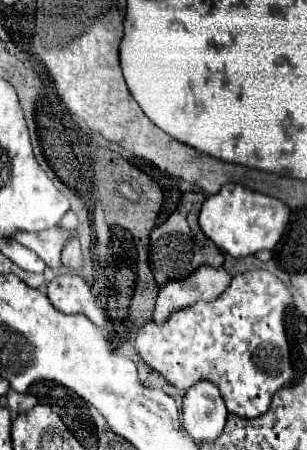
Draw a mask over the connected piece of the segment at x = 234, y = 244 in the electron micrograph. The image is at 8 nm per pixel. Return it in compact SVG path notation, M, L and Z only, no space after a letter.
M224 185L216 195L208 197L200 211L200 227L218 249L232 257L246 257L256 251L273 250L280 241L290 219L290 209L270 195L250 191L242 185Z

